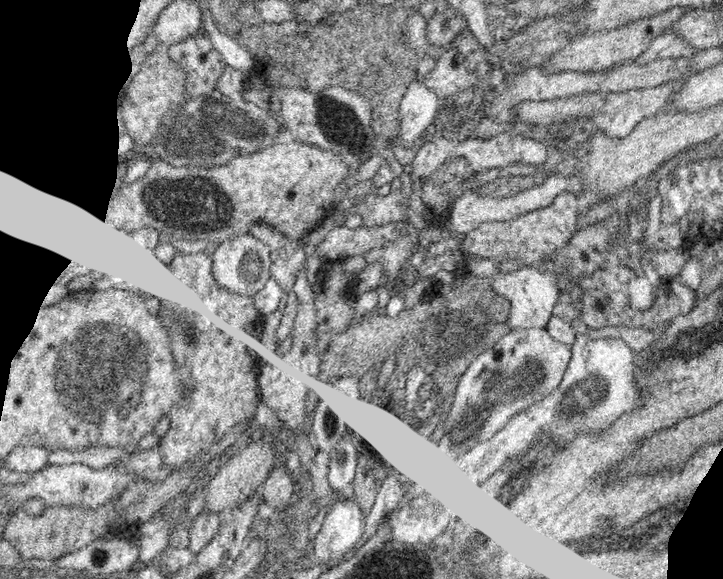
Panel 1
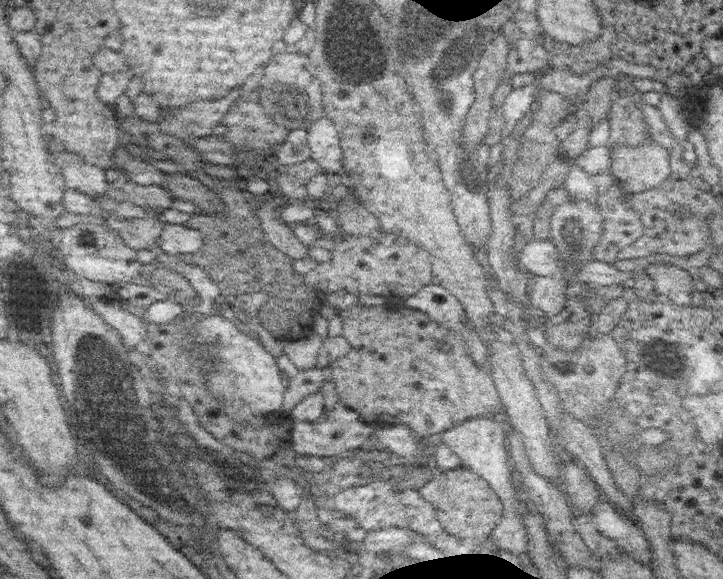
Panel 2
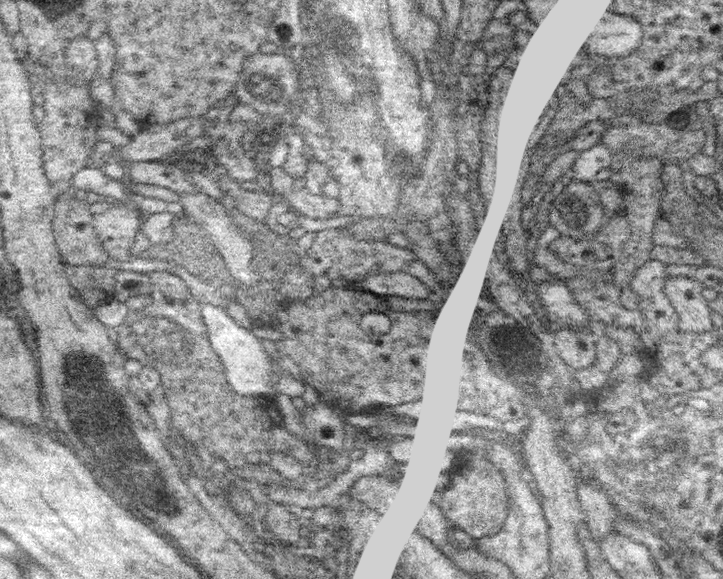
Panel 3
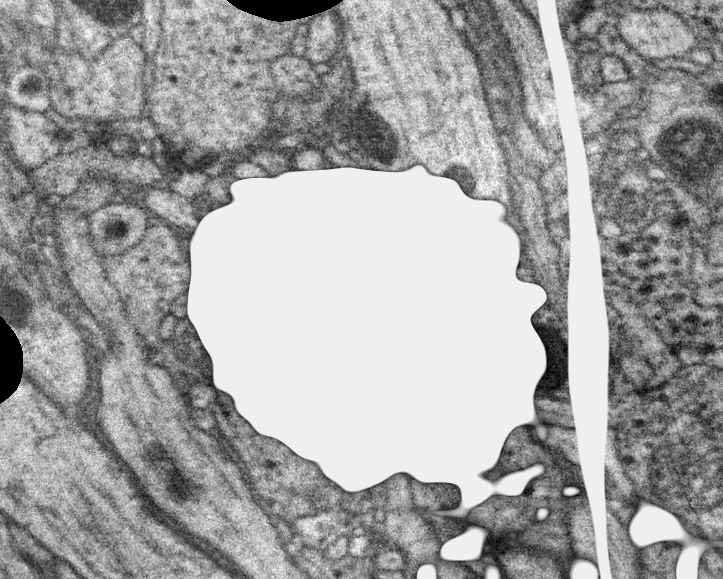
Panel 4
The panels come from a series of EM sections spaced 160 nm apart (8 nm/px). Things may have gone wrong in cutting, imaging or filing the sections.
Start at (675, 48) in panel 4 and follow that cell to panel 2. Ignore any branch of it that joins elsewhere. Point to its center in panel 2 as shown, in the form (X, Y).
(568, 15)

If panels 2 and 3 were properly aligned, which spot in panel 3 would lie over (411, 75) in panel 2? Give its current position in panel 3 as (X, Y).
(393, 68)

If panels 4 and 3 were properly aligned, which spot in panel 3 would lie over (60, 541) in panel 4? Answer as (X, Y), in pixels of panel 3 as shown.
(26, 526)

